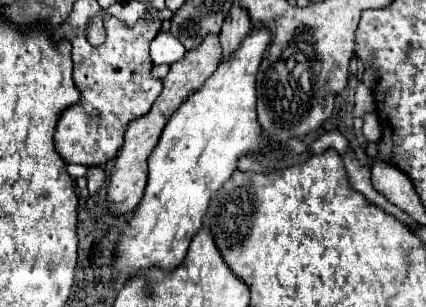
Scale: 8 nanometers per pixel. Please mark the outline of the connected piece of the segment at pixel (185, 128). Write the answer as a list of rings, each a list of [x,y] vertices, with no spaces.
[[[263,26],[251,29],[241,45],[219,63],[207,83],[195,91],[165,125],[159,145],[149,157],[147,191],[117,243],[115,279],[127,281],[133,273],[151,265],[167,271],[177,267],[193,235],[201,229],[211,195],[217,193],[237,169],[239,157],[269,149],[255,111],[255,75],[269,41],[269,29]]]

